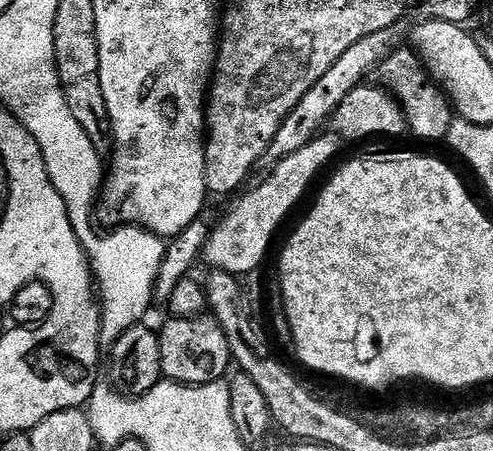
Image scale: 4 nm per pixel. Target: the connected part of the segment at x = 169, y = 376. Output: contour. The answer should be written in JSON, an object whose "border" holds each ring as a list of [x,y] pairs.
{"border":[[[192,317],[189,321],[171,319],[168,322],[164,329],[158,330],[161,367],[166,380],[177,381],[181,385],[204,385],[224,380],[228,376],[227,368],[232,368],[233,362],[225,331],[203,317]]]}

